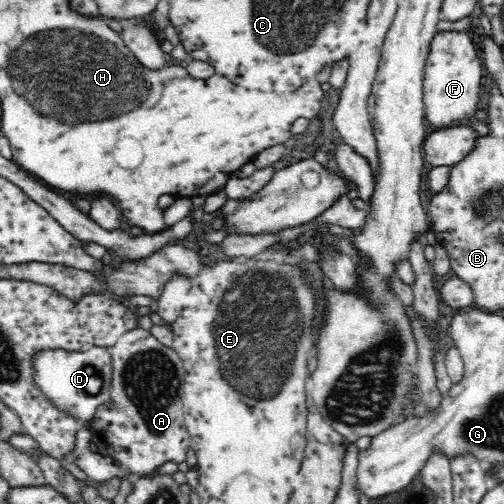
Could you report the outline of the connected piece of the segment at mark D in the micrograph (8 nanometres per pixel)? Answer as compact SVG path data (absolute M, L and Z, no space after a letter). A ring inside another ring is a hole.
M90 346L80 352L44 349L33 358L35 383L54 406L72 413L82 424L90 422L102 402L110 400L110 382L113 377L111 360L106 347Z

